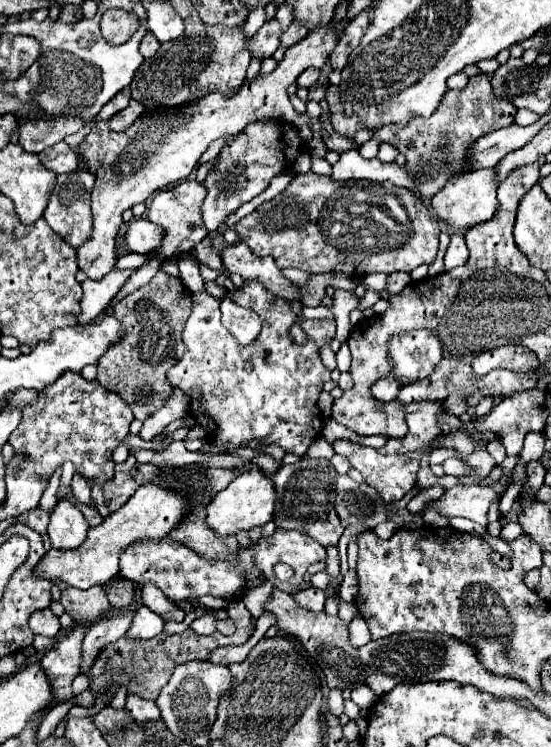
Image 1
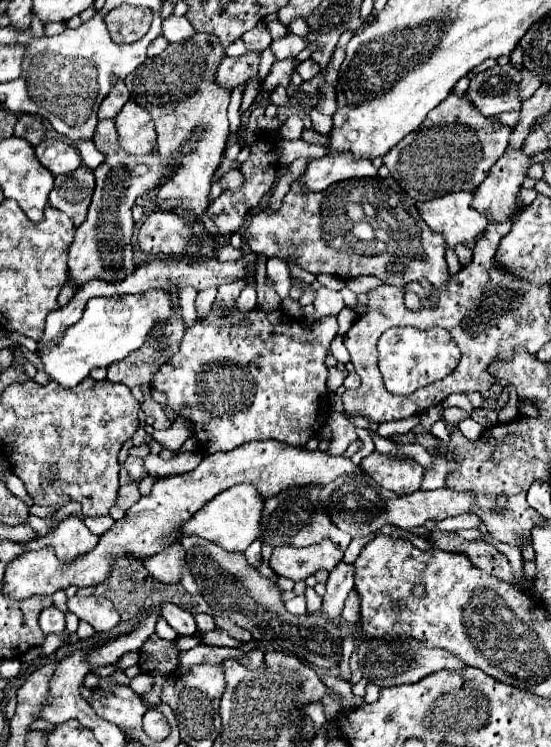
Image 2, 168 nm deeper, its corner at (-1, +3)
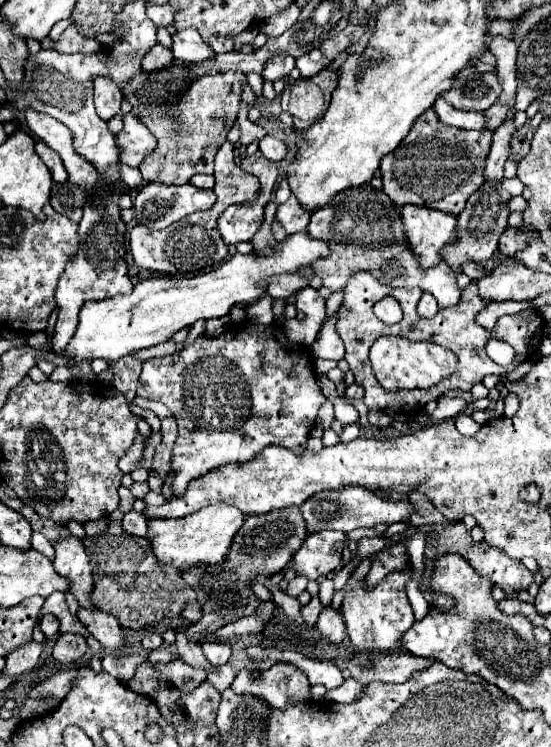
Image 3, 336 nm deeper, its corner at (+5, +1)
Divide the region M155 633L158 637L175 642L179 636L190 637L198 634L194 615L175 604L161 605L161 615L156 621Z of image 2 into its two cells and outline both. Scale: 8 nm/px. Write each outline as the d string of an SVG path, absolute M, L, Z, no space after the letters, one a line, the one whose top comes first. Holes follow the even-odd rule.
M166 603L161 605L161 615L179 636L190 637L198 634L194 615L189 610L183 610L180 606Z
M160 615L156 621L155 633L158 637L166 639L170 642L175 642L179 635L174 628L170 627L170 624L166 622L166 619Z

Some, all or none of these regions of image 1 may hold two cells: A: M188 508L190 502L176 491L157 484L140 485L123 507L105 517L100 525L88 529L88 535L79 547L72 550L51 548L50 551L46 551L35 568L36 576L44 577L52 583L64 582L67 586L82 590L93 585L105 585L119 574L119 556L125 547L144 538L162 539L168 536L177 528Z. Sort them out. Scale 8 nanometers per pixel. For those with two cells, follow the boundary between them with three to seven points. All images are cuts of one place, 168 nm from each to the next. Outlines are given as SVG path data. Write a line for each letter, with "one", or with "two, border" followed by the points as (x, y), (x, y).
A: one

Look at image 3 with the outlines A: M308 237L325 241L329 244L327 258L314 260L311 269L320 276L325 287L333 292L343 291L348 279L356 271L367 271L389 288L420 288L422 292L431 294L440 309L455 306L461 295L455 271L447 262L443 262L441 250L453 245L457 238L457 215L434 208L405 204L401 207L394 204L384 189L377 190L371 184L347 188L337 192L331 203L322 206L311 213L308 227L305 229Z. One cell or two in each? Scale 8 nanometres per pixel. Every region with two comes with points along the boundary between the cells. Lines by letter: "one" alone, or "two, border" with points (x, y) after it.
A: two, border (402, 207), (400, 216), (405, 237), (418, 257), (418, 263), (429, 267), (442, 262)

